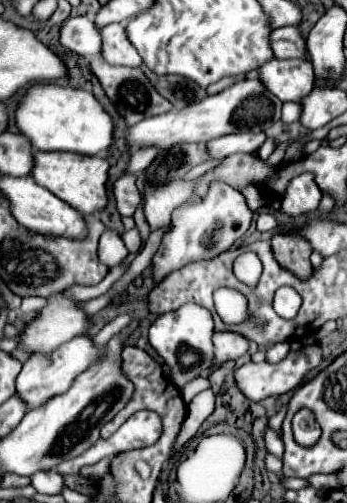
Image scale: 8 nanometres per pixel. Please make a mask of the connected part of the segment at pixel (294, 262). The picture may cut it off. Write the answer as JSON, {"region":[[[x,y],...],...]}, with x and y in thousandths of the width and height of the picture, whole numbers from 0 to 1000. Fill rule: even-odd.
{"region":[[[787,465],[781,493],[810,533],[833,537],[844,549],[856,549],[862,557],[890,557],[902,549],[902,529],[890,521],[890,509],[902,497],[862,469]]]}

